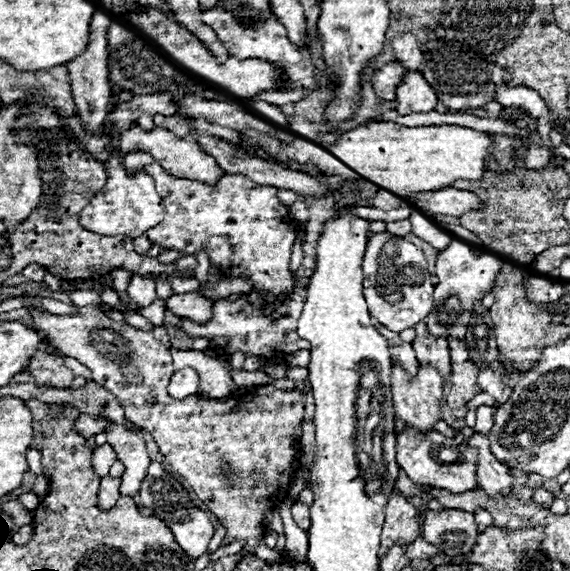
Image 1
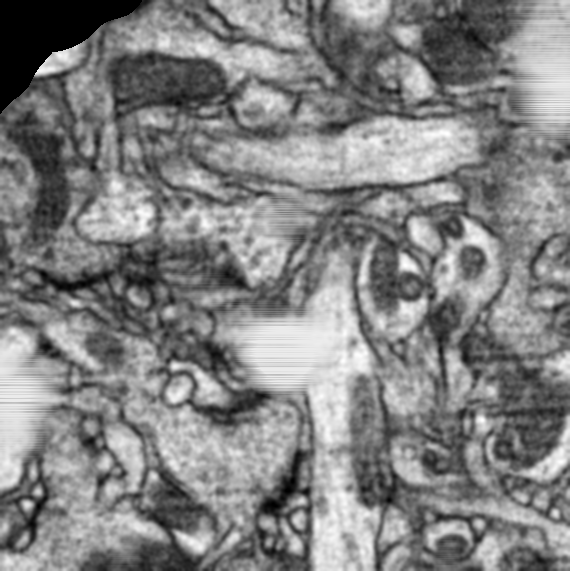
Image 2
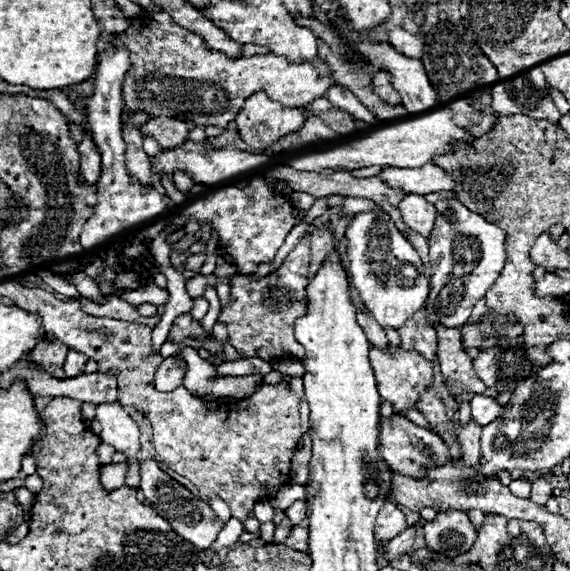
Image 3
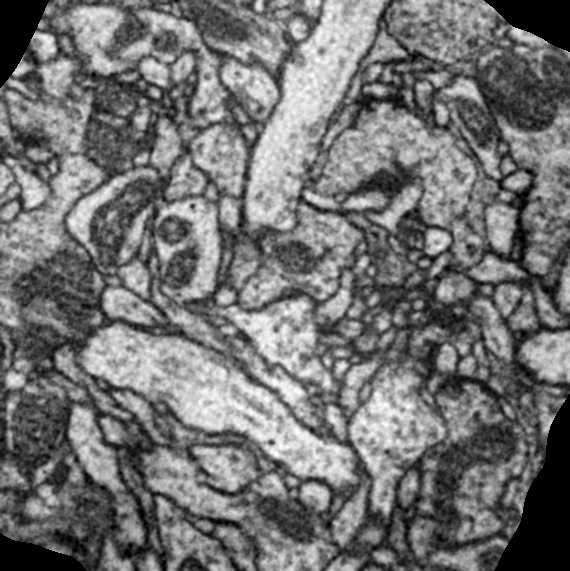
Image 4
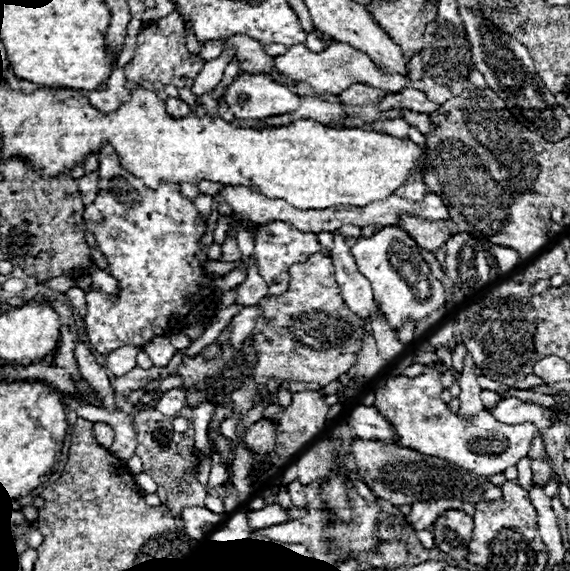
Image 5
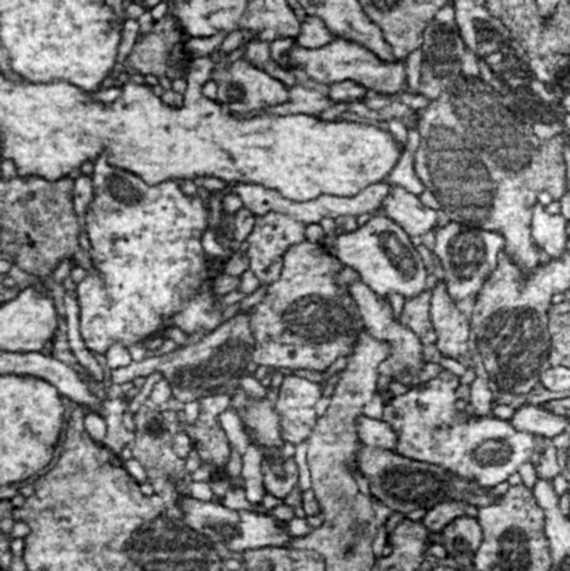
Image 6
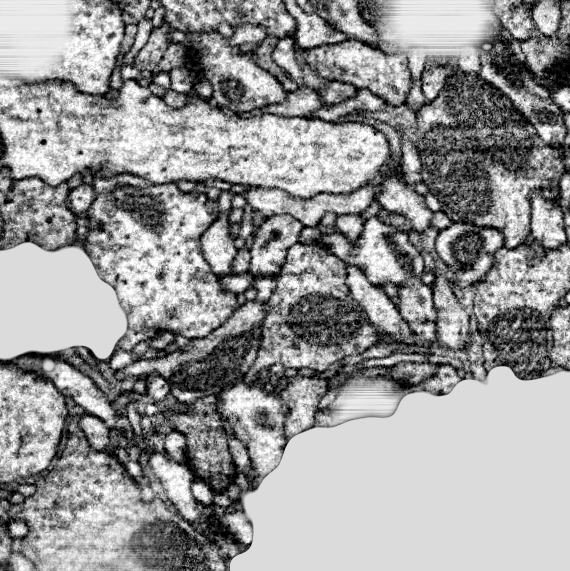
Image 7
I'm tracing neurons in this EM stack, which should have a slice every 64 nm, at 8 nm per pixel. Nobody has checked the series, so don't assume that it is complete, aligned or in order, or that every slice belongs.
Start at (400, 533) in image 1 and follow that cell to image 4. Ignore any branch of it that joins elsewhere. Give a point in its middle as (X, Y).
(298, 27)

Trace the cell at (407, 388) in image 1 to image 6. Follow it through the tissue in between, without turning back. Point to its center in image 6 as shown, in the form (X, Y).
(406, 347)

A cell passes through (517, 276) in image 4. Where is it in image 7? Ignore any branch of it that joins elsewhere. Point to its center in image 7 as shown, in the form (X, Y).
(207, 365)

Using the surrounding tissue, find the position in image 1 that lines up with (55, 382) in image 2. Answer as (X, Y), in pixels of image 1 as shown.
(57, 378)

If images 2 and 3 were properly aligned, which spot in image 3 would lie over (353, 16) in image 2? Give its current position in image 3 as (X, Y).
(356, 25)

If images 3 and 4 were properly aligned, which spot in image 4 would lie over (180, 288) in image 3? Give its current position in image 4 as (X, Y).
(382, 312)

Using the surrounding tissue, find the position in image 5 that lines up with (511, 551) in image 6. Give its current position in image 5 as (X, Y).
(506, 546)

